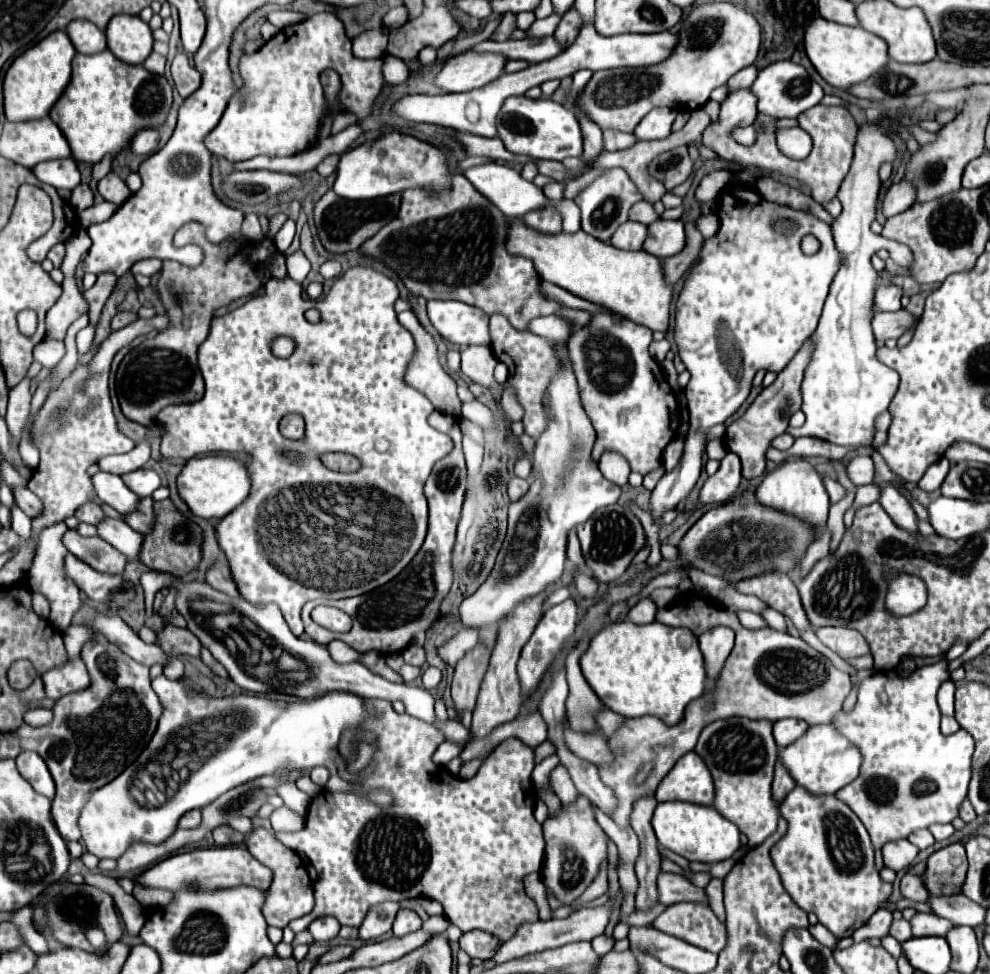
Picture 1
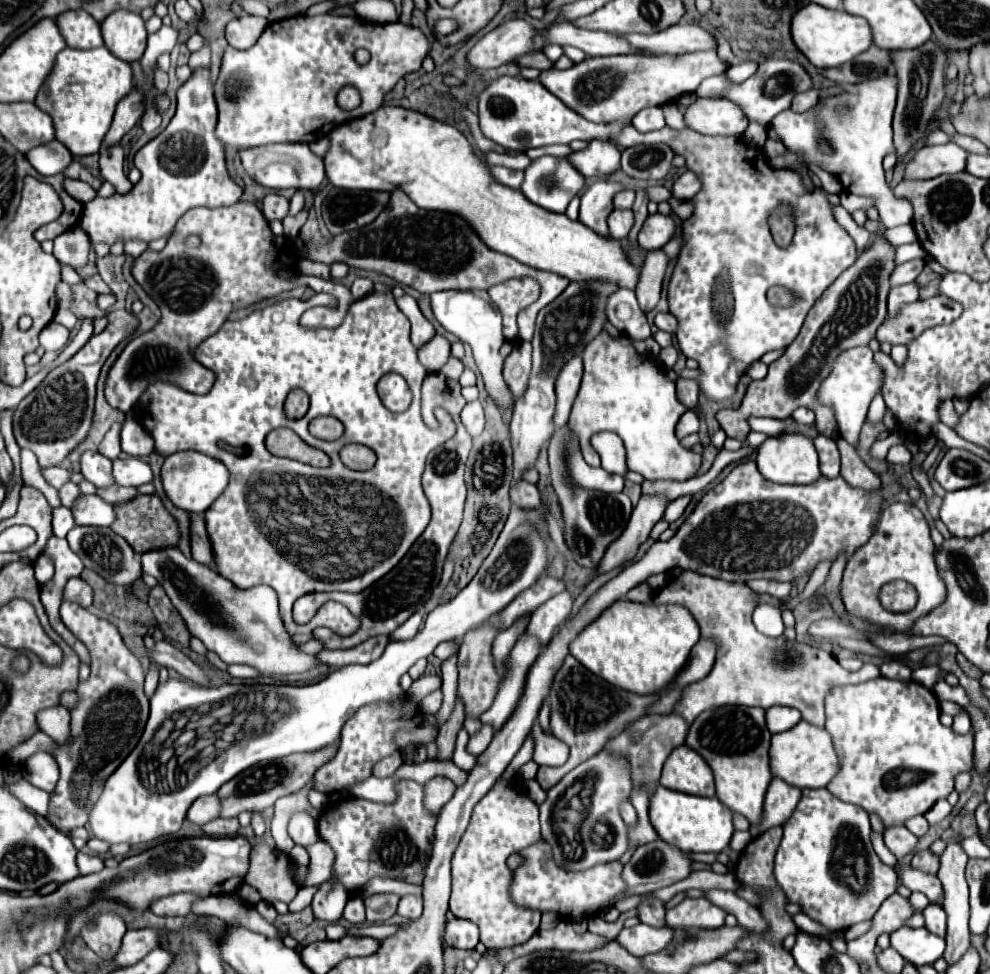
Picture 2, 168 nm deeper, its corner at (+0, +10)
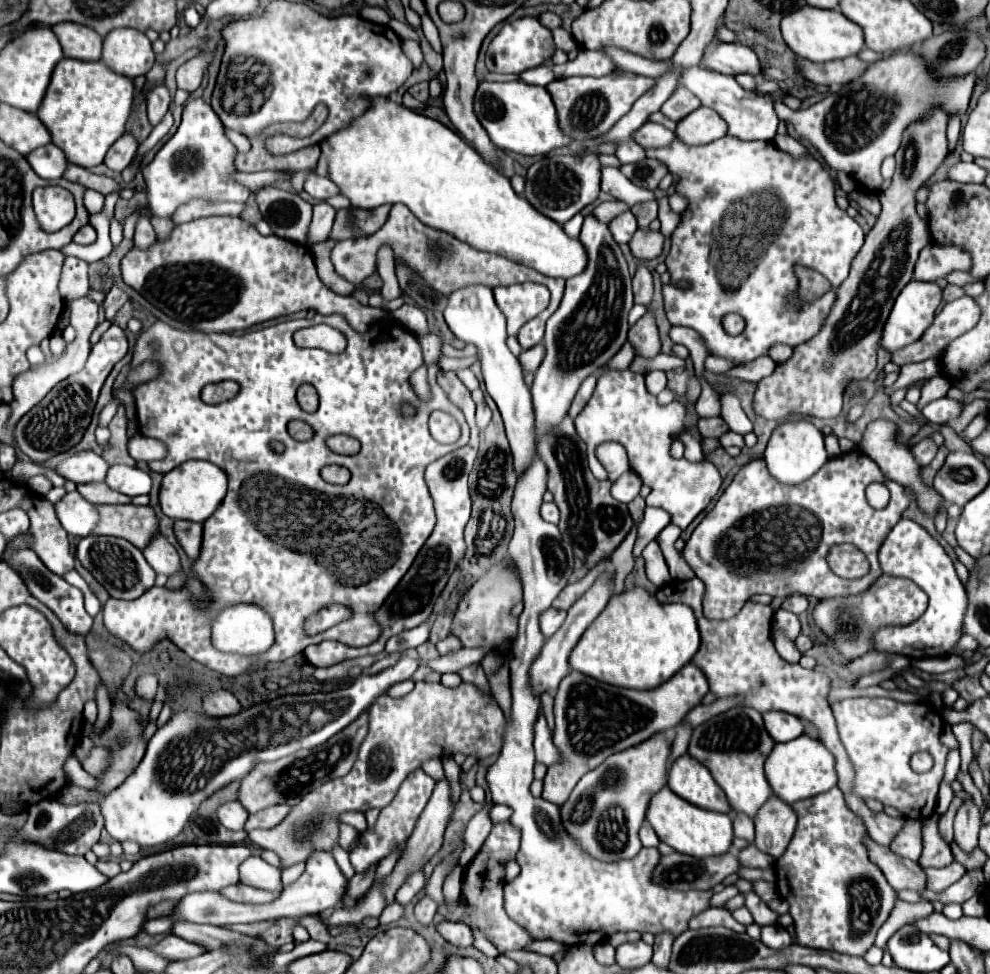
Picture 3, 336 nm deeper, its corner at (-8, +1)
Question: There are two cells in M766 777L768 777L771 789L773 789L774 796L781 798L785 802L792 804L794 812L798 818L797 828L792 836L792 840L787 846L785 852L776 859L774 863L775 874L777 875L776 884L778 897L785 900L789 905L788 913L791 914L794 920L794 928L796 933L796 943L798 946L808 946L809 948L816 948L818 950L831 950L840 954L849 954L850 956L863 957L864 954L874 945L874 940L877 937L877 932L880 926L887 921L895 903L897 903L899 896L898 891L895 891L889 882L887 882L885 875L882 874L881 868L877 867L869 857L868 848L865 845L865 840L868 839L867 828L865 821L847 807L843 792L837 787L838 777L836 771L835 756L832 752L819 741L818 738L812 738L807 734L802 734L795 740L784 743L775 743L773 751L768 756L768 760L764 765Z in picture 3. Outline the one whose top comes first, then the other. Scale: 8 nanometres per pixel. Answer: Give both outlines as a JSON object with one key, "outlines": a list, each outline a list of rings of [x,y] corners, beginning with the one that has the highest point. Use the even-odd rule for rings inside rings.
{"outlines":[[[[807,734],[789,742],[775,743],[764,769],[774,796],[792,805],[798,800],[824,794],[838,784],[835,756],[818,738]]],[[[833,787],[824,794],[793,803],[798,818],[797,828],[785,852],[774,863],[778,897],[789,905],[788,913],[794,920],[796,943],[818,950],[863,957],[874,945],[880,926],[887,921],[899,896],[881,868],[869,857],[865,840],[868,839],[865,821],[847,807],[843,792]]]]}

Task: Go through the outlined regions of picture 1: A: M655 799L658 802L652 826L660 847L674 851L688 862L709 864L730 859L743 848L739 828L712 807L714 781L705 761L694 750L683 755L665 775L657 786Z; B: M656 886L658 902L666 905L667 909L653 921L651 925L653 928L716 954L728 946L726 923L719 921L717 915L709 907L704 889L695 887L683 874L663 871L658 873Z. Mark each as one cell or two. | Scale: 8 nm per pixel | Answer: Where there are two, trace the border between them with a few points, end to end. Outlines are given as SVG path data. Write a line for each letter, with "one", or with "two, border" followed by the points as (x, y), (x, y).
A: two, border (658, 802), (680, 800), (711, 806)
B: two, border (707, 902), (699, 900), (680, 901), (667, 906)

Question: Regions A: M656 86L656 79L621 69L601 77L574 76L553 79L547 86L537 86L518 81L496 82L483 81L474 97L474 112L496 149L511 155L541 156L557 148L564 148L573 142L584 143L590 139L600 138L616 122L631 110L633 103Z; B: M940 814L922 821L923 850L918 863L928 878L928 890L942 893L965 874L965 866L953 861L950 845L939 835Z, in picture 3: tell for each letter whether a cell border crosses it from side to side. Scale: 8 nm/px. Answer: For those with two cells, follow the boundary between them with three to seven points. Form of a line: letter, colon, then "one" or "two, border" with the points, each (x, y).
A: two, border (543, 87), (554, 103), (559, 127), (574, 141)
B: two, border (953, 861), (943, 867), (926, 867), (924, 869)

